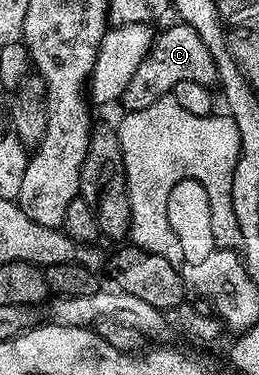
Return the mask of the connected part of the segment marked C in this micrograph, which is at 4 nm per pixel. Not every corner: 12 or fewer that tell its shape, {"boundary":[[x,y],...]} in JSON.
{"boundary":[[190,26],[157,36],[122,98],[145,109],[183,81],[212,87],[216,64]]}

